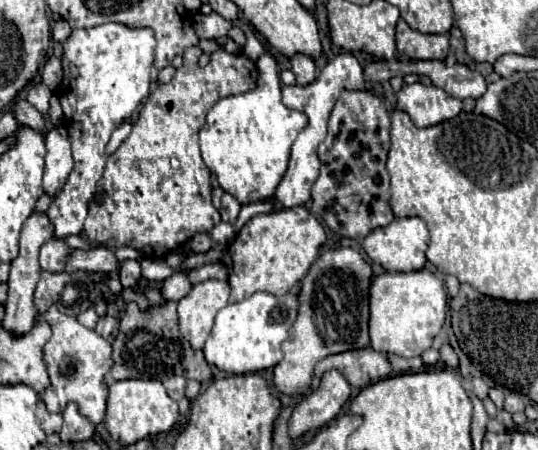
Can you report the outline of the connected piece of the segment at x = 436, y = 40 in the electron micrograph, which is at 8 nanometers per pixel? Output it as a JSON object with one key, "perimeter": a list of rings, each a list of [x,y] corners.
{"perimeter":[[[402,19],[396,25],[396,45],[402,57],[414,61],[424,59],[444,61],[448,55],[448,35],[430,35],[414,31]]]}

